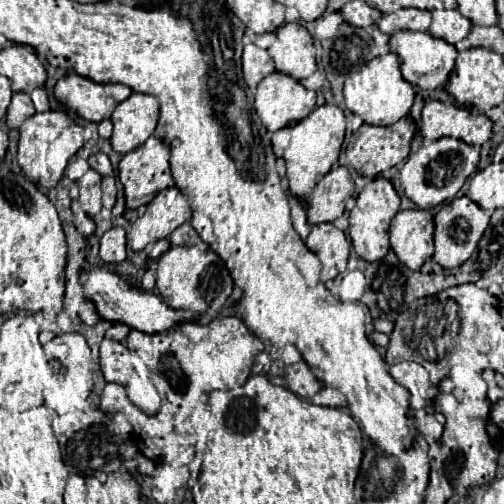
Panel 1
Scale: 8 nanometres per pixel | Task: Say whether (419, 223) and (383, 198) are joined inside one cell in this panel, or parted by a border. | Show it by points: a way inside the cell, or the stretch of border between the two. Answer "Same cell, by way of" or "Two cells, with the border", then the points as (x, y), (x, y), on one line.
Two cells, with the border (391, 250), (388, 241), (388, 229), (390, 223), (392, 222), (392, 219), (401, 211)

